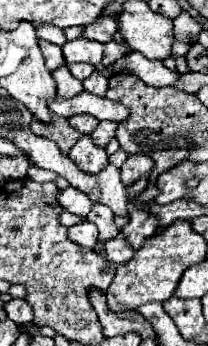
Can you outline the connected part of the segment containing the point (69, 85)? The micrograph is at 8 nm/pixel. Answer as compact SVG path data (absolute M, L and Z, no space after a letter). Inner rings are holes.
M66 67L56 69L52 75L54 75L56 83L58 83L58 95L60 95L60 97L72 99L72 97L80 95L80 91L84 91L82 81L76 81L76 79L70 75L70 71L68 71Z

